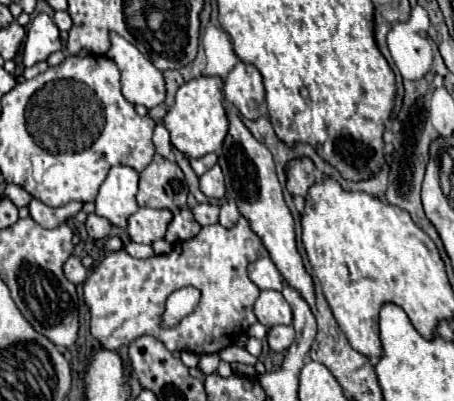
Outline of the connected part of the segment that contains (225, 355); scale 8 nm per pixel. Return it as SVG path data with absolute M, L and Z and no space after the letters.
M228 346L228 348L224 348L222 352L218 352L220 354L220 358L222 360L226 360L226 362L244 362L244 364L256 364L256 358L248 352L248 350L244 350L244 348L240 348L240 346Z

